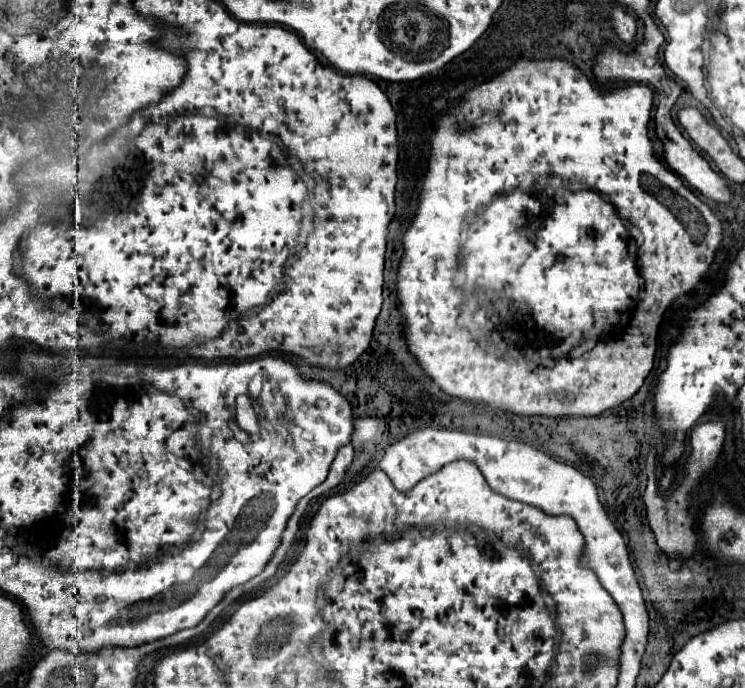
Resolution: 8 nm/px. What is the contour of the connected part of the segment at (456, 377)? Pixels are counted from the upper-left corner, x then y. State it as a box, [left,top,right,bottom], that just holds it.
[397,59,721,417]

